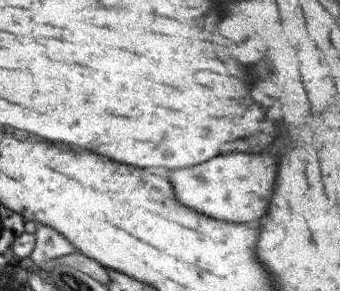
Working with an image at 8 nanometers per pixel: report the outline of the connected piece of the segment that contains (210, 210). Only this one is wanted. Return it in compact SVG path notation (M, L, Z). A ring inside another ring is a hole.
M229 153L217 155L207 163L199 163L194 167L168 170L167 178L173 184L175 198L178 198L183 206L225 222L243 224L249 223L251 219L259 219L267 213L267 205L271 203L271 195L275 191L277 165L279 159L273 153Z

